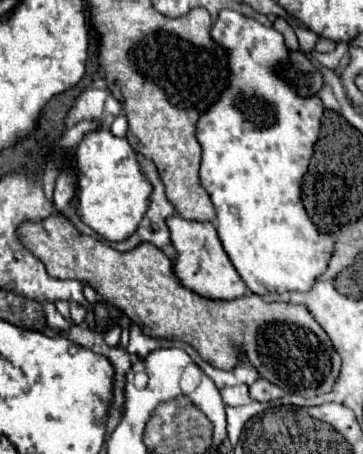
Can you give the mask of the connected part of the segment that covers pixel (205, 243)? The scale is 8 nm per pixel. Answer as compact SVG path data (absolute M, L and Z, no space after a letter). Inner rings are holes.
M171 215L169 219L165 219L165 223L171 233L171 245L177 253L177 257L173 259L173 271L187 289L197 291L199 295L205 295L209 299L237 299L247 293L247 285L231 265L213 223L187 221L181 215Z

